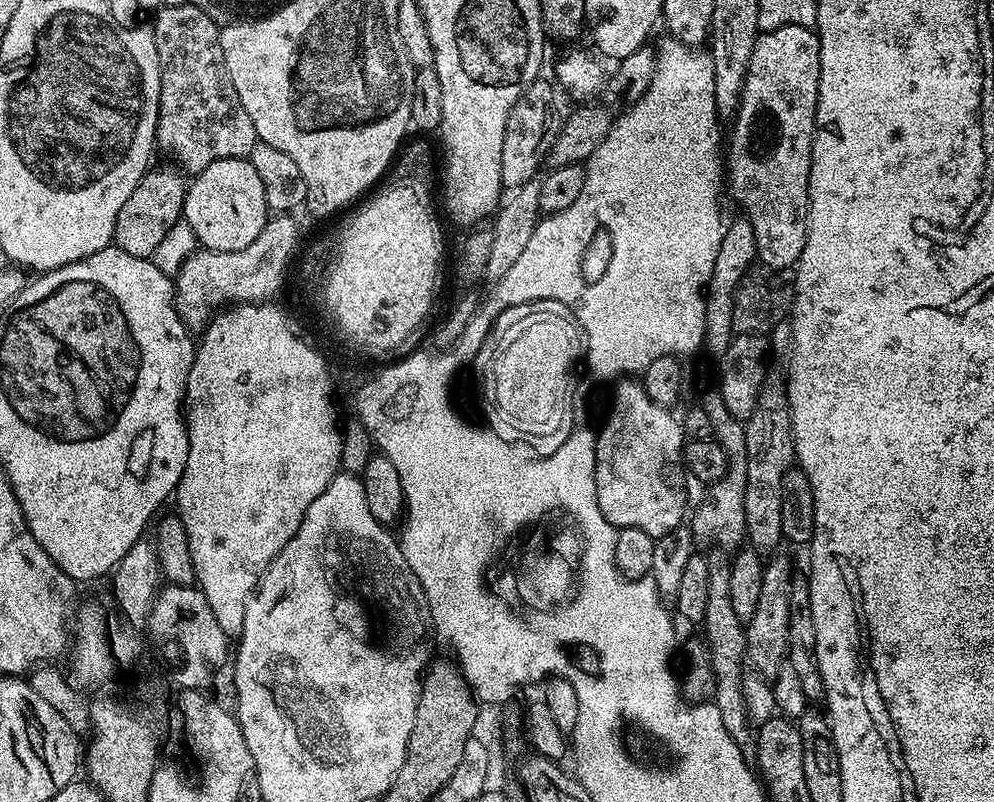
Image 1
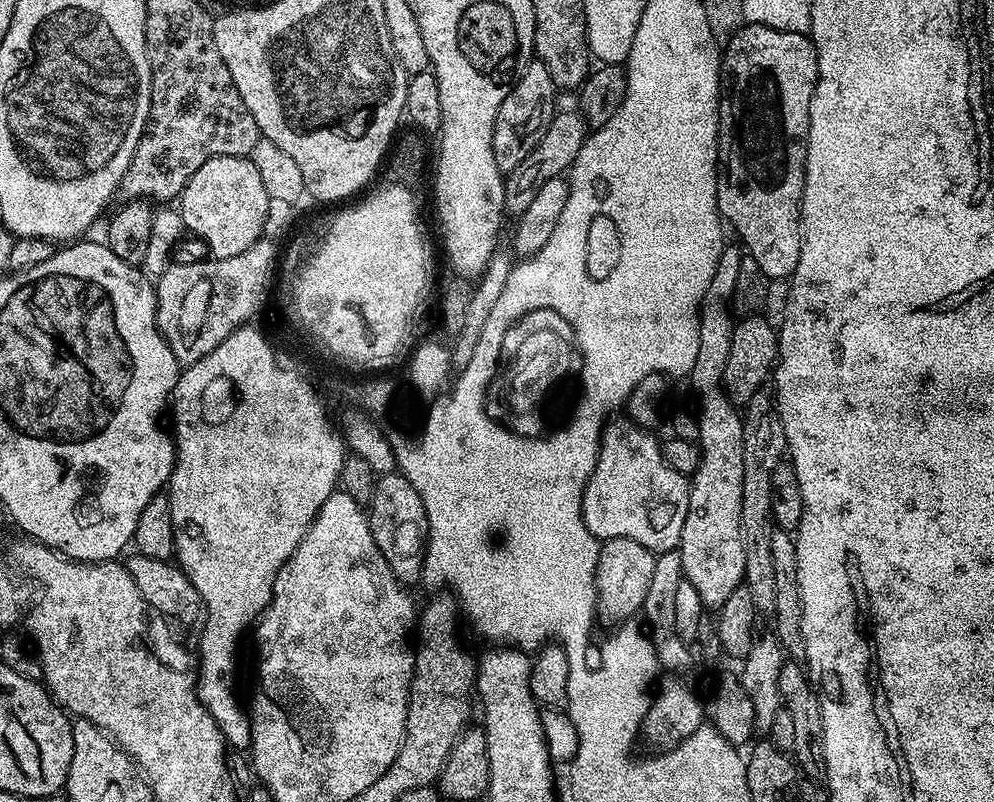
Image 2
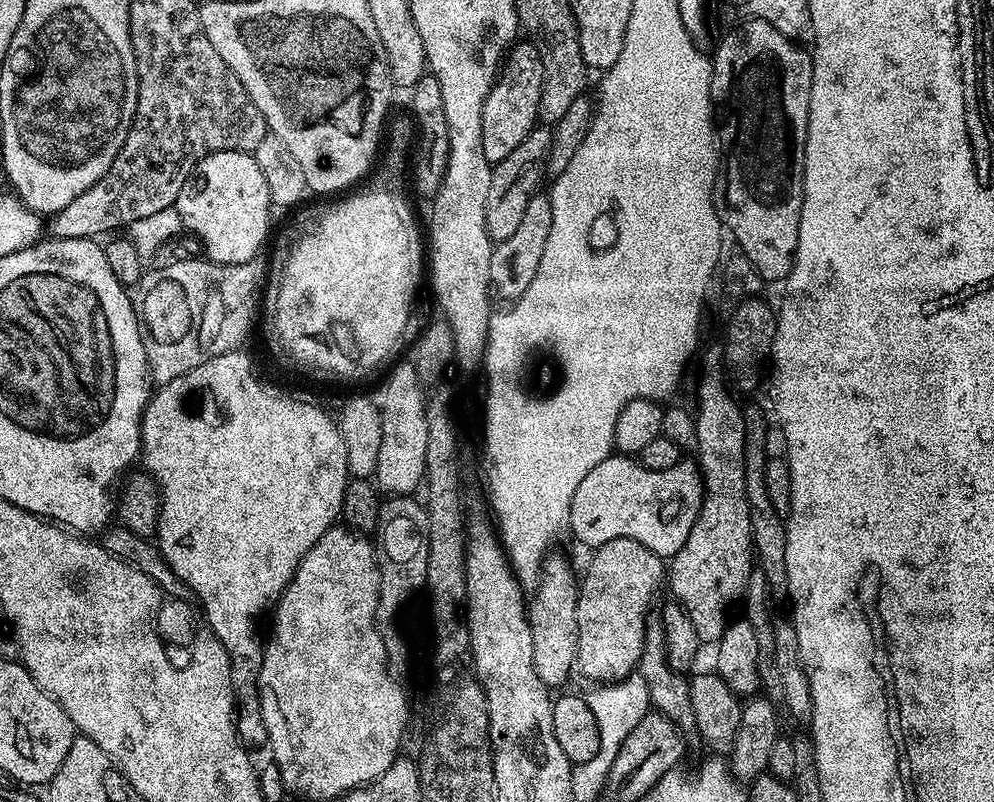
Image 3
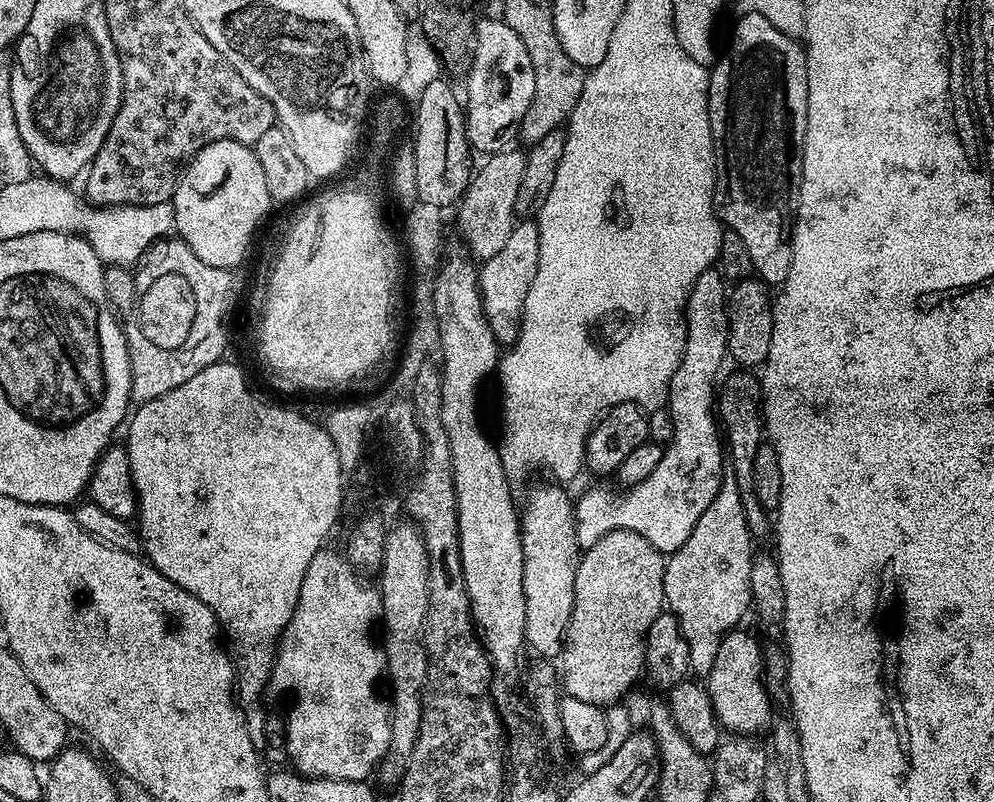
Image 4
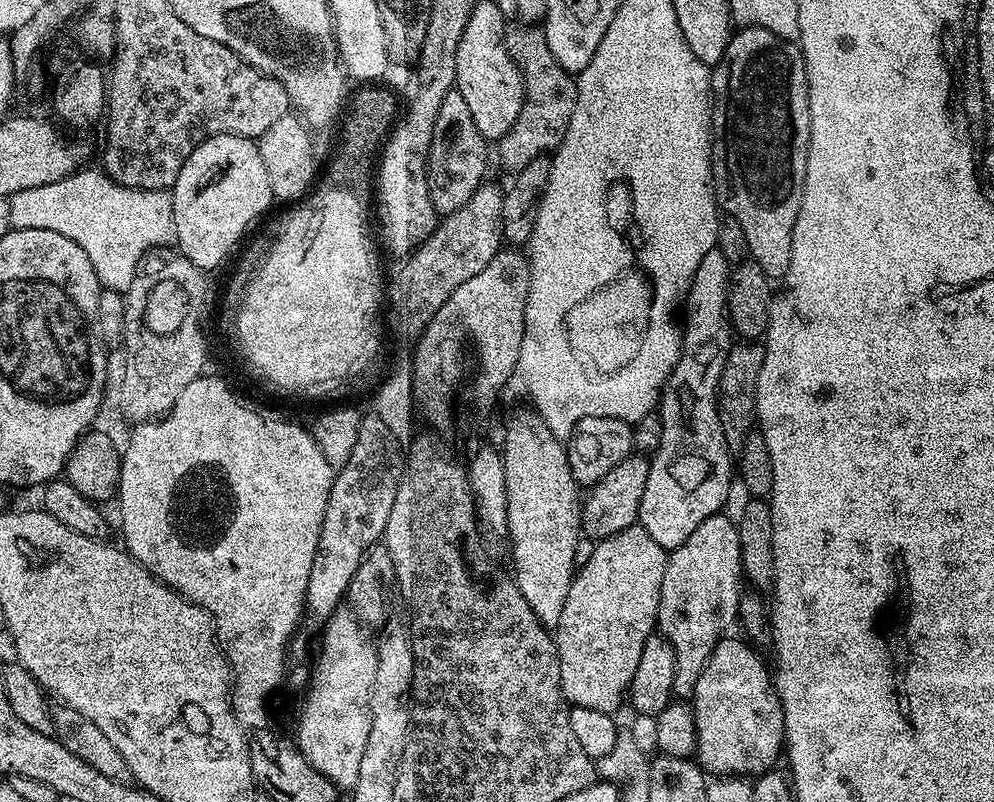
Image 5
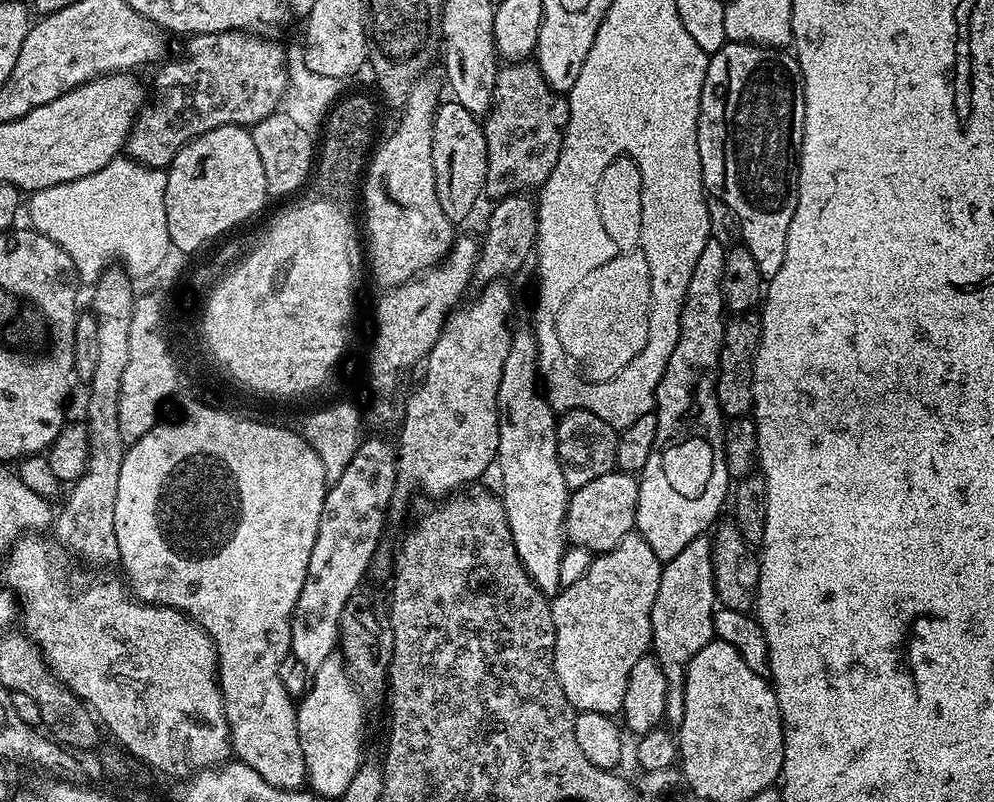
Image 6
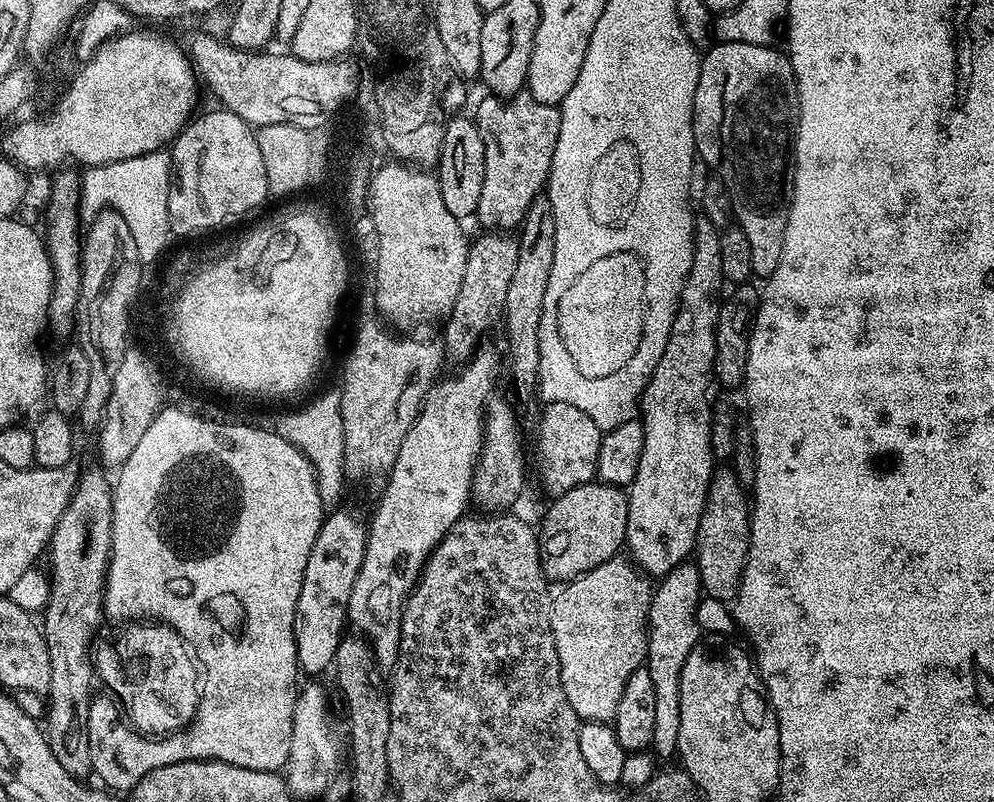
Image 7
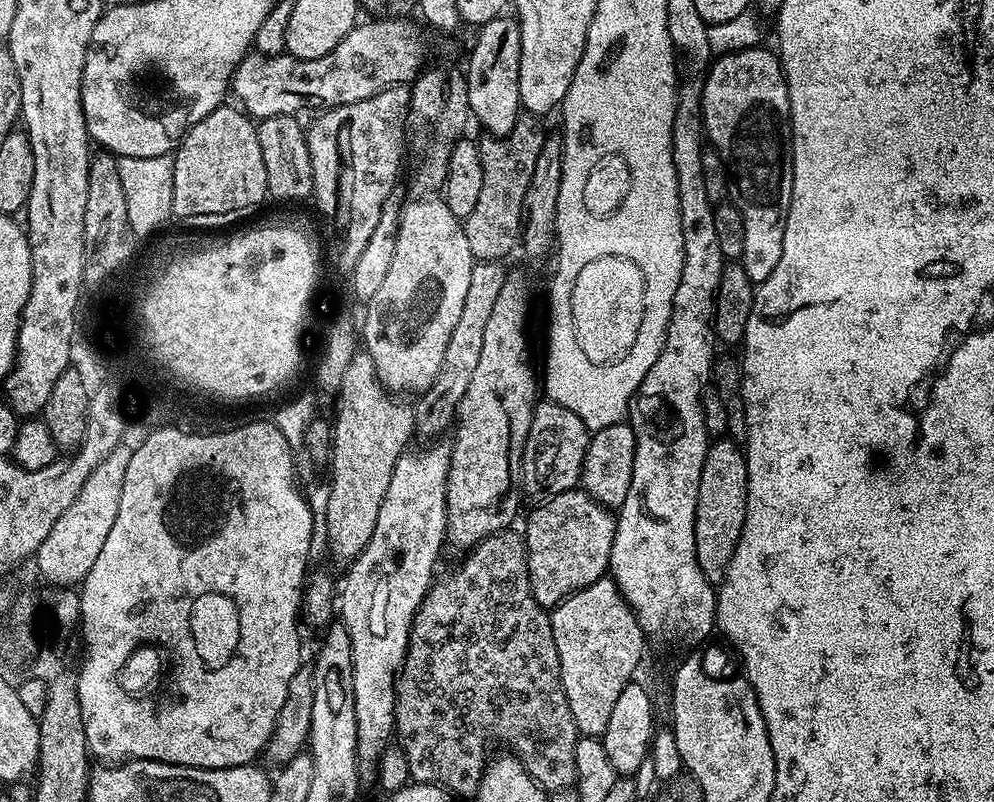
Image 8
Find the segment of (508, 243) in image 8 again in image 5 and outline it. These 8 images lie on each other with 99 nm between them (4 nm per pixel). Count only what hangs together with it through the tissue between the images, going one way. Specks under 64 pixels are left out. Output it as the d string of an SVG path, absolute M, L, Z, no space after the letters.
M520 26L524 28L509 27L504 33L504 47L508 50L508 56L518 66L518 70L524 79L524 105L510 130L498 142L500 148L500 164L508 171L508 174L521 172L534 158L545 154L555 153L559 148L562 138L566 138L566 130L570 126L570 114L574 114L574 102L576 101L576 80L550 54L550 48L546 46L546 38L543 31L536 26Z

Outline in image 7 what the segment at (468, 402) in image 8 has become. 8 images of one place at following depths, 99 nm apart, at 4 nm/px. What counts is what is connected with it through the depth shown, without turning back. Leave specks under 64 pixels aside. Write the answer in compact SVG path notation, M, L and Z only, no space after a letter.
M499 394L489 399L484 410L484 445L480 451L480 458L476 461L476 472L472 475L472 495L477 509L488 514L500 514L508 508L524 492L524 458L520 442L520 424L516 421L516 412L503 400Z

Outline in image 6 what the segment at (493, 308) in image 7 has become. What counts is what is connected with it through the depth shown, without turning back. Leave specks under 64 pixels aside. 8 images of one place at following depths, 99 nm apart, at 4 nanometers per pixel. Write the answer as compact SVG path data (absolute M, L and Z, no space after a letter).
M517 194L497 200L491 206L492 213L488 216L488 229L482 235L480 257L476 263L474 277L477 285L483 286L503 281L504 276L516 272L524 264L524 259L533 255L536 247L536 209L538 207L531 195Z

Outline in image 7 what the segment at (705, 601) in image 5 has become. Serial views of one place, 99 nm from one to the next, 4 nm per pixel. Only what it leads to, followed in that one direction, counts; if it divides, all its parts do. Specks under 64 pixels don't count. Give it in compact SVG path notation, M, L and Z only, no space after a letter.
M685 562L666 573L655 585L648 607L646 667L654 682L654 738L651 751L660 762L677 755L678 726L682 718L682 666L686 666L690 650L694 650L694 646L702 640L702 629L696 617L701 599L699 571L695 563Z

